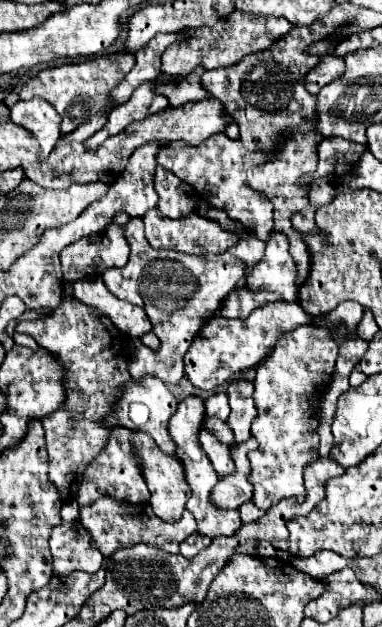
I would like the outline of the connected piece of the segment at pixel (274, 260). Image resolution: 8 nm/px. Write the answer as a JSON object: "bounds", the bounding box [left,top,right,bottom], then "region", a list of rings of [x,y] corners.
{"bounds":[246,234,296,302],"region":[[[272,234],[264,258],[248,274],[246,284],[252,290],[278,292],[286,302],[296,302],[296,264],[288,252],[288,240],[282,234]]]}

